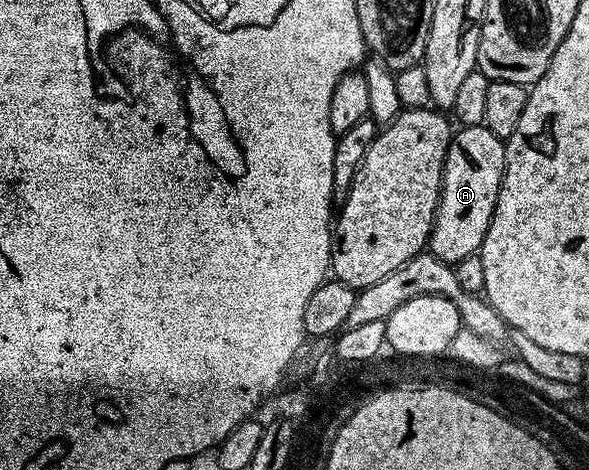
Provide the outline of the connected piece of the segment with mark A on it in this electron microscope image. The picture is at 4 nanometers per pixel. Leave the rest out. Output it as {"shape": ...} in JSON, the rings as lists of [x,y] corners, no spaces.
{"shape":[[[483,124],[480,126],[461,126],[454,133],[447,148],[445,167],[441,173],[441,202],[437,206],[437,215],[433,217],[433,231],[429,233],[428,253],[450,264],[462,262],[467,256],[480,251],[495,212],[499,188],[505,171],[505,142],[495,132]]]}

